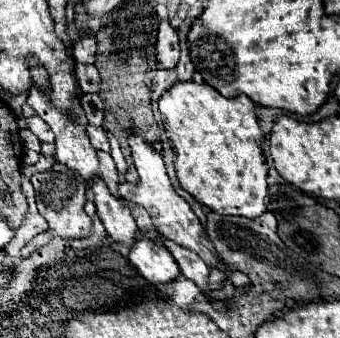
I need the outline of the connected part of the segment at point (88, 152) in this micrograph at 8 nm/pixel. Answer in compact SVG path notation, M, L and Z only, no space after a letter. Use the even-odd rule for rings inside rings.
M29 93L27 97L27 103L35 109L35 113L51 127L51 131L55 133L55 145L57 145L57 151L55 151L55 159L63 165L67 165L71 171L77 171L79 177L85 181L85 185L89 187L97 177L99 177L99 161L97 161L97 155L95 155L95 149L91 147L89 139L87 139L87 133L85 133L85 127L87 127L87 119L85 119L85 113L81 109L81 105L77 103L77 121L69 121L69 117L61 117L51 105L49 101L45 101L45 97L41 97L41 93Z

